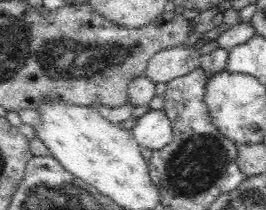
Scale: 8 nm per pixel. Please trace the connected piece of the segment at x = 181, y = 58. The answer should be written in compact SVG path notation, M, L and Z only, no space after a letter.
M191 40L187 44L154 54L144 74L156 84L159 82L166 84L198 68L201 56L200 50L194 48Z

